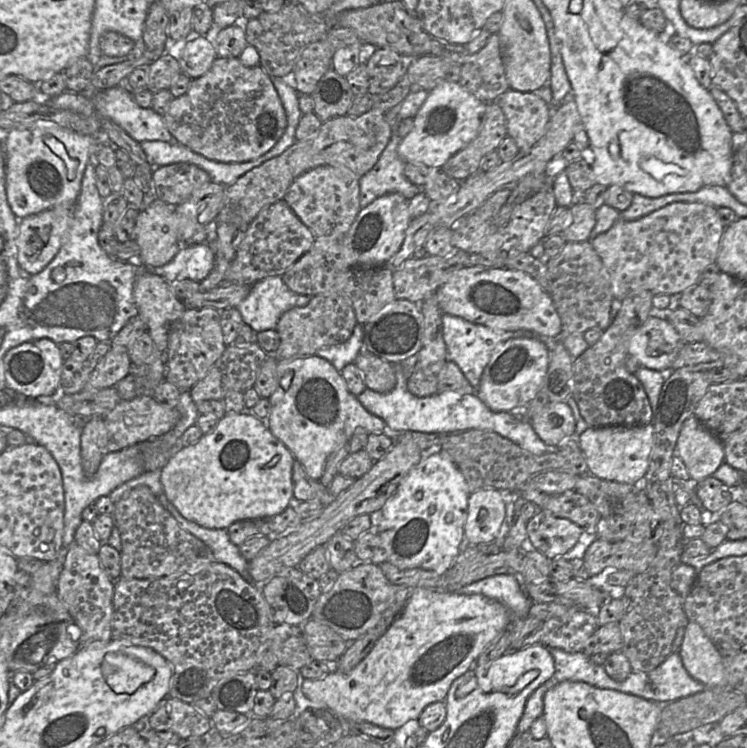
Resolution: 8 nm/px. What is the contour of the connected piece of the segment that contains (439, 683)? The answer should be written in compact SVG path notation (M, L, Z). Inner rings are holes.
M416 587L410 592L410 596L402 610L387 629L385 634L378 639L374 647L367 656L351 671L347 673L333 669L319 679L303 679L301 683L302 694L311 702L306 702L303 706L312 706L330 710L338 718L343 718L349 722L369 722L374 725L396 730L409 720L418 719L421 712L431 703L444 701L452 682L467 672L476 663L477 658L484 648L502 631L509 629L514 622L514 618L508 608L501 602L483 596L481 594L460 594L457 591L447 591L446 589L431 589L426 587Z

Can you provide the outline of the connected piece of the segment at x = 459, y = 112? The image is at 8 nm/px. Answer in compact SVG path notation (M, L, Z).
M441 81L428 96L414 117L411 132L401 139L398 154L402 160L423 163L430 168L442 166L466 147L478 134L486 103L476 98L458 82Z

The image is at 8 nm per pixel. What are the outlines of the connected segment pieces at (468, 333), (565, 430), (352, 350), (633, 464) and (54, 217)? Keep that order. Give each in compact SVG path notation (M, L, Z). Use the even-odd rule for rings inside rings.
M443 314L443 338L448 351L448 360L453 361L463 372L467 380L474 387L475 392L479 388L480 379L485 367L491 359L496 346L512 338L539 338L539 336L527 330L493 330L487 326L466 321L460 317Z
M565 402L551 404L529 419L539 438L549 446L575 434L576 423L571 408Z
M357 323L351 337L346 342L321 348L316 355L329 361L337 371L341 372L346 365L354 363L363 349L363 325Z
M652 424L586 429L579 436L578 444L585 456L589 473L607 481L641 484L649 466L653 447L653 432Z
M58 205L19 220L19 234L16 245L17 261L22 270L30 275L38 274L54 259L70 225L72 211L73 205Z

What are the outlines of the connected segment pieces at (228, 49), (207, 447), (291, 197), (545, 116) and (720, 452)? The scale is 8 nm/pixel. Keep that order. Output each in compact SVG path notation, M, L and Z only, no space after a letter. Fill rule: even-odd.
M236 23L219 29L213 27L205 37L214 45L218 57L236 58L248 45L245 30L241 23Z
M226 413L225 416L219 420L218 425L213 432L204 435L196 444L183 447L178 453L171 457L165 467L162 468L161 483L163 485L164 493L170 503L175 506L185 519L195 522L205 528L227 530L230 525L237 521L269 519L280 514L289 506L290 500L293 497L292 472L295 457L286 448L286 446L272 434L264 421L266 420L256 418L256 415L252 416L239 413Z
M318 166L297 177L283 200L316 237L341 238L349 231L361 210L360 178L344 167Z
M508 89L497 99L507 127L519 150L532 147L545 133L550 118L550 106L534 92Z
M692 415L683 423L675 455L681 458L690 477L700 481L712 476L725 462L723 441Z

